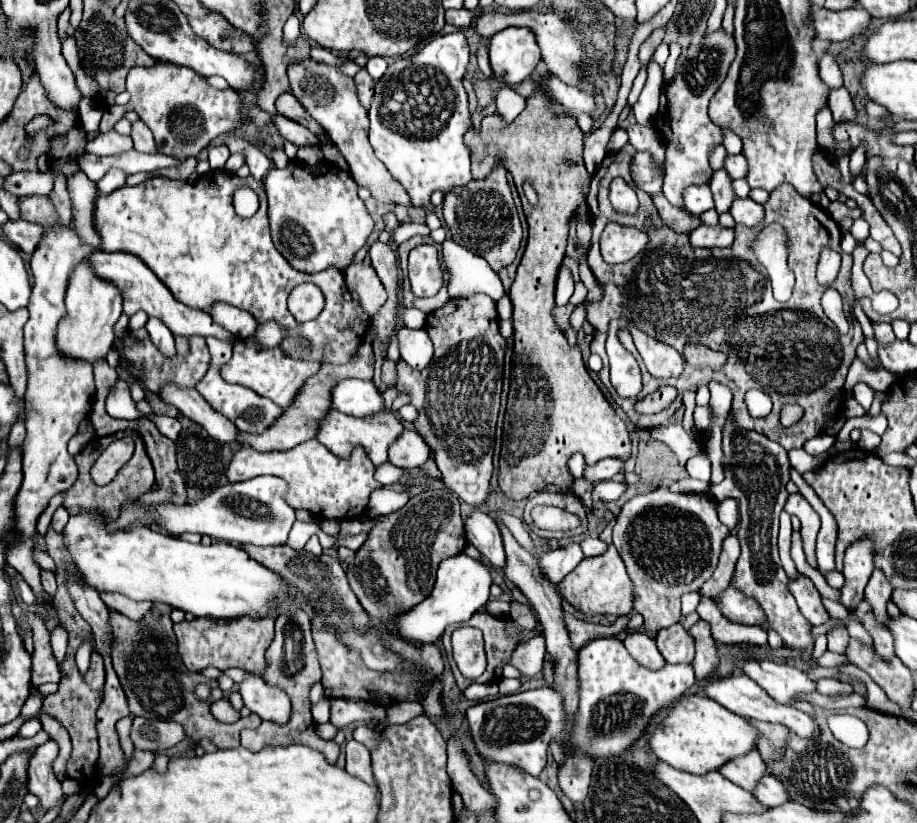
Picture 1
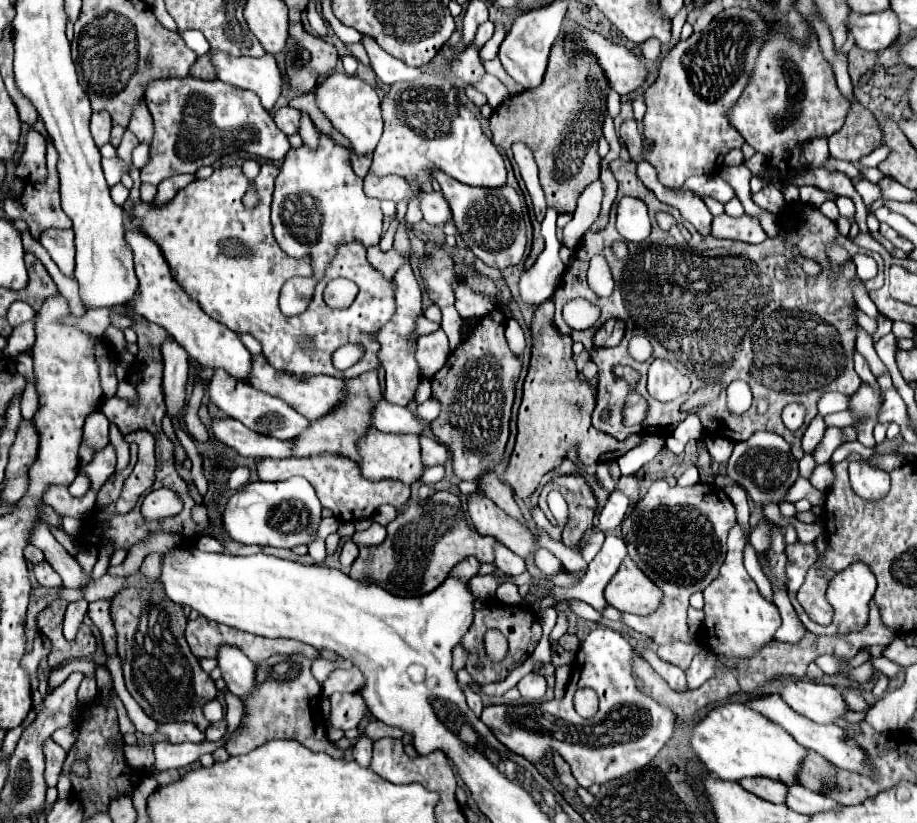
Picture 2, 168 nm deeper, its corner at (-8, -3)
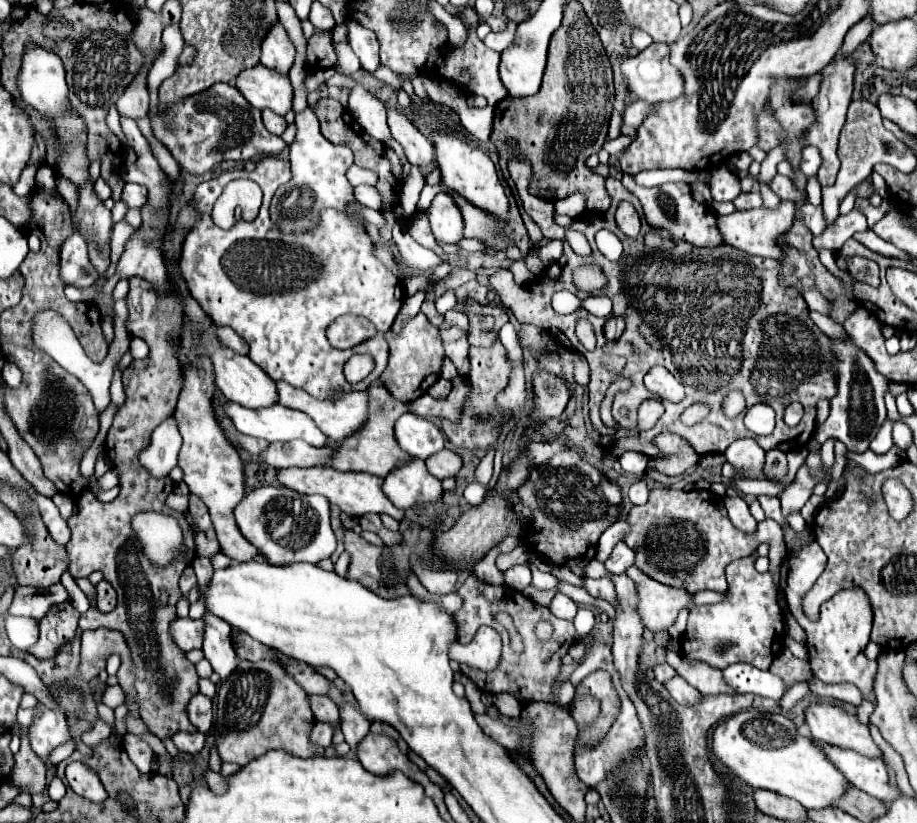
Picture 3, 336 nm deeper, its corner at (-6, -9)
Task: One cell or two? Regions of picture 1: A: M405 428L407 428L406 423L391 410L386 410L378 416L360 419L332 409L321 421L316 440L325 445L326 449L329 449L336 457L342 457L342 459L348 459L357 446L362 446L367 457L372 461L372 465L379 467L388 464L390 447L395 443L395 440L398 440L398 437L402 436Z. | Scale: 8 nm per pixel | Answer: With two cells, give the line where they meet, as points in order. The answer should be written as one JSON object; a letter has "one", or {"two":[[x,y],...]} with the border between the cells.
{"A":"one"}

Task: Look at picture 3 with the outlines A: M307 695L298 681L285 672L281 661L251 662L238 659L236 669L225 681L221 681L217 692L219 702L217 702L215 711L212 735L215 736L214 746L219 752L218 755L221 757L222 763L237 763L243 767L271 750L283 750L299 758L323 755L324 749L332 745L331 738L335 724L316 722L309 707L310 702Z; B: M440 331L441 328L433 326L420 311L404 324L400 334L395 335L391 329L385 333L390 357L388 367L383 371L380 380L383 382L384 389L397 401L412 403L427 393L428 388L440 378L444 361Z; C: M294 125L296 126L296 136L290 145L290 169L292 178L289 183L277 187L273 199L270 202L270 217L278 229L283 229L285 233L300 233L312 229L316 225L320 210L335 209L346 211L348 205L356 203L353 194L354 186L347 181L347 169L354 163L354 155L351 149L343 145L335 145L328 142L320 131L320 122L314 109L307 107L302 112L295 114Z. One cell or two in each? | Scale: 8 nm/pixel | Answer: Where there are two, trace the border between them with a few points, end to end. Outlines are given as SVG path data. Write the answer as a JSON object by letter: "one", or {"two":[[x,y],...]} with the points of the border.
{"A":{"two":[[316,722],[312,726],[308,738],[315,745],[323,749]]},"B":"one","C":"one"}

